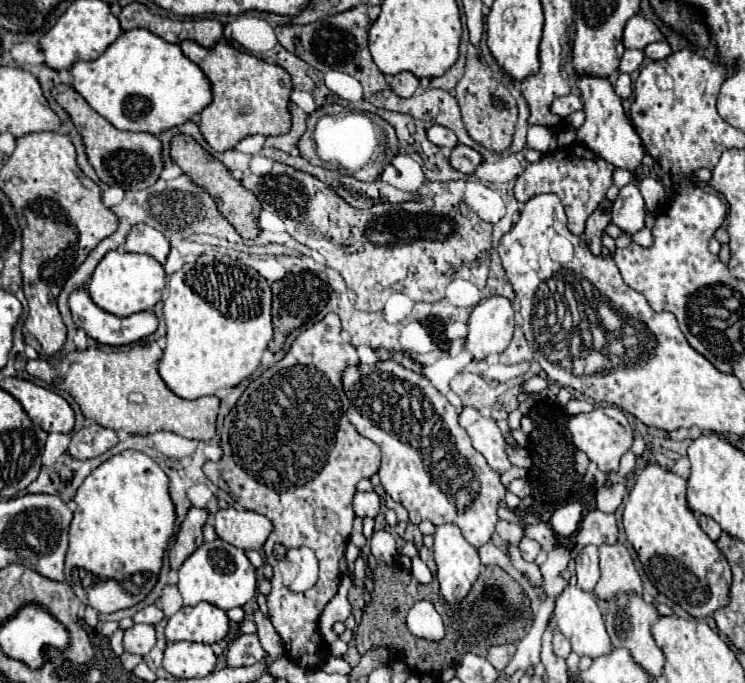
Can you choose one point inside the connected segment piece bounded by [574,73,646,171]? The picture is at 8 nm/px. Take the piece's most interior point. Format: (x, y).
(607, 131)

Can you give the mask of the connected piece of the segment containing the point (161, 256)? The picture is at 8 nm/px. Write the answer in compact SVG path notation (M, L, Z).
M136 225L130 231L130 235L126 237L124 251L146 253L146 255L154 257L158 263L164 263L170 253L170 243L160 231L148 227L148 225Z

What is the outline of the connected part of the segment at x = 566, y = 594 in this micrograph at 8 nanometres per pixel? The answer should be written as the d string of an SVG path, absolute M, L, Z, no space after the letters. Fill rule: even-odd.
M568 585L564 587L564 591L560 593L558 601L556 601L556 607L554 607L554 613L556 613L556 625L558 629L570 639L572 643L572 651L580 657L600 657L600 655L608 655L612 651L612 645L610 645L610 637L606 633L606 627L604 627L604 619L602 619L602 613L596 605L596 599L592 593L588 591L582 591L574 585Z

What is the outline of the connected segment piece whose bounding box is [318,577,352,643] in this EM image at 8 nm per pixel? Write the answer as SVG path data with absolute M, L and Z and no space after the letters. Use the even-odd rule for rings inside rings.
M342 577L342 583L340 583L340 589L336 593L336 597L326 605L322 617L320 617L320 623L318 623L318 629L320 629L320 635L326 643L332 643L338 639L338 635L332 631L332 625L336 621L346 621L350 617L350 603L346 599L348 595L348 589L352 587L352 581L348 577Z

